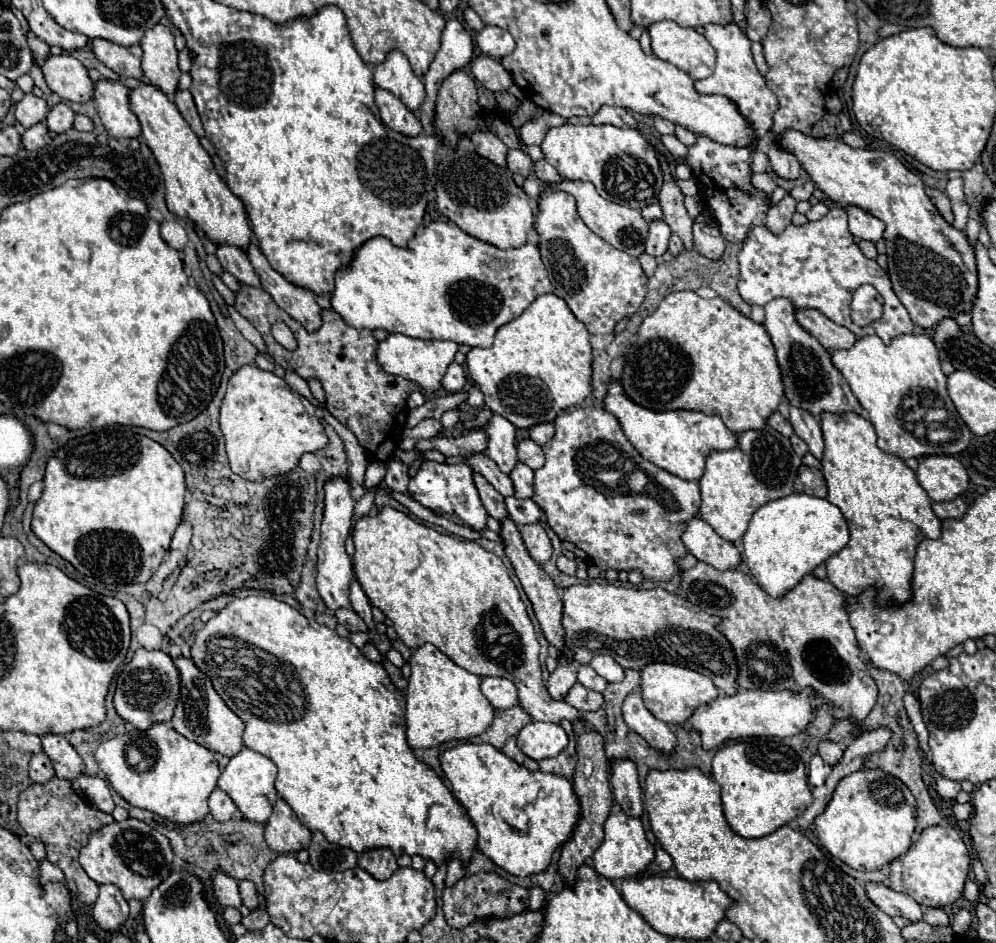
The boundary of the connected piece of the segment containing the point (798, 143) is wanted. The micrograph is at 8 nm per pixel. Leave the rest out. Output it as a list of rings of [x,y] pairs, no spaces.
[[[783,130],[775,136],[777,144],[797,156],[801,168],[811,176],[825,196],[841,206],[859,206],[871,216],[883,220],[887,224],[885,238],[889,238],[887,258],[889,258],[889,278],[893,282],[893,290],[901,304],[907,308],[911,320],[921,328],[933,328],[943,318],[955,318],[959,312],[969,312],[973,306],[973,298],[977,294],[977,268],[975,268],[975,252],[967,242],[965,232],[955,230],[951,224],[943,220],[937,212],[929,196],[925,194],[925,184],[917,174],[907,170],[893,154],[883,150],[861,150],[851,148],[841,140],[833,138],[813,138],[799,130]]]

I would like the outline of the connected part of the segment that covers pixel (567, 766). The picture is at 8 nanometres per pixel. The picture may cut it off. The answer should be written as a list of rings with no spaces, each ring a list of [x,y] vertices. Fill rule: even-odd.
[[[573,732],[569,734],[571,740],[567,744],[567,748],[553,756],[553,758],[545,758],[539,762],[541,766],[541,772],[549,772],[549,774],[555,774],[555,776],[563,776],[567,780],[573,778],[573,772],[575,772],[575,762],[577,762],[577,750],[575,750],[575,736]]]

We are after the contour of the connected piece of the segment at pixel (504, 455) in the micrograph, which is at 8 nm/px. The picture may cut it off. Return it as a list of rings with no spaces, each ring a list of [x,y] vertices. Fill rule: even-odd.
[[[495,414],[487,422],[485,432],[489,434],[489,444],[487,444],[485,454],[491,460],[497,462],[497,466],[501,468],[501,472],[505,472],[509,476],[511,470],[519,462],[517,450],[515,450],[515,426],[507,418]]]

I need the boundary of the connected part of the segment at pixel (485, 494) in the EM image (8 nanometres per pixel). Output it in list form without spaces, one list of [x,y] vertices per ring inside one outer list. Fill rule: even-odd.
[[[473,474],[473,482],[479,490],[479,496],[481,496],[481,502],[483,506],[487,508],[489,516],[493,516],[495,520],[501,520],[507,516],[507,510],[505,510],[505,504],[503,504],[503,496],[481,476],[481,474]]]

